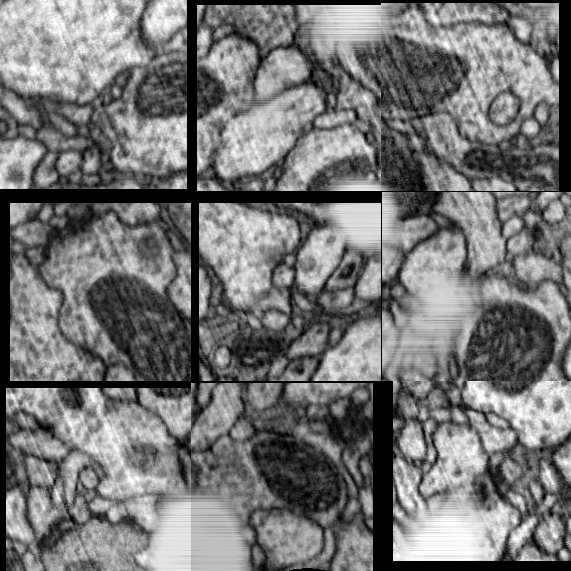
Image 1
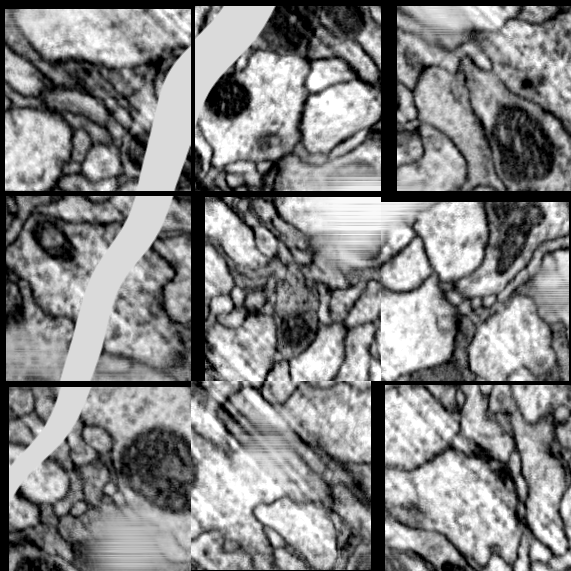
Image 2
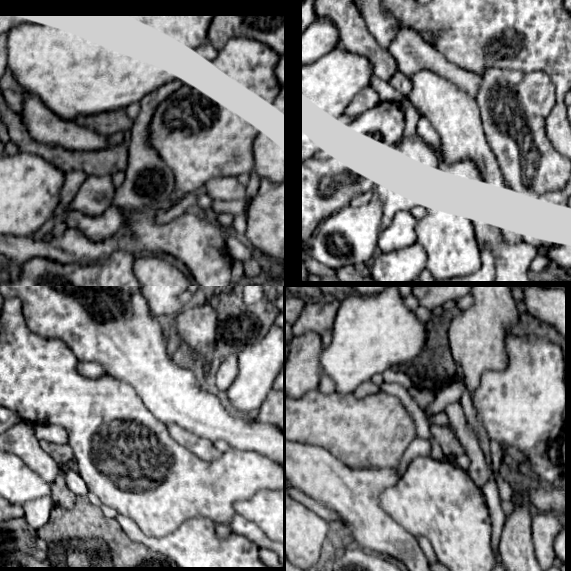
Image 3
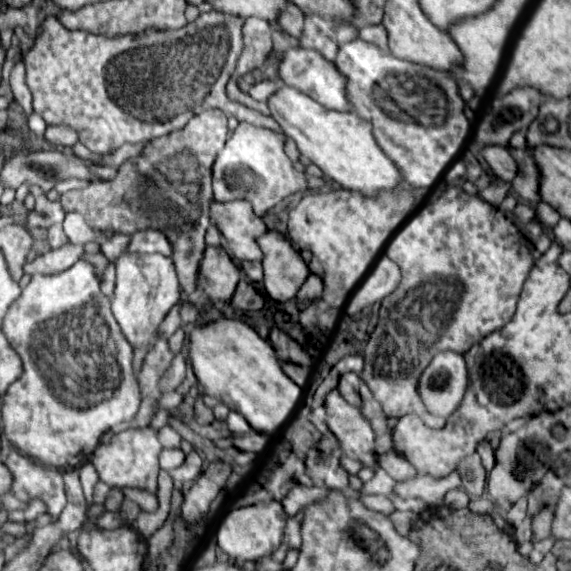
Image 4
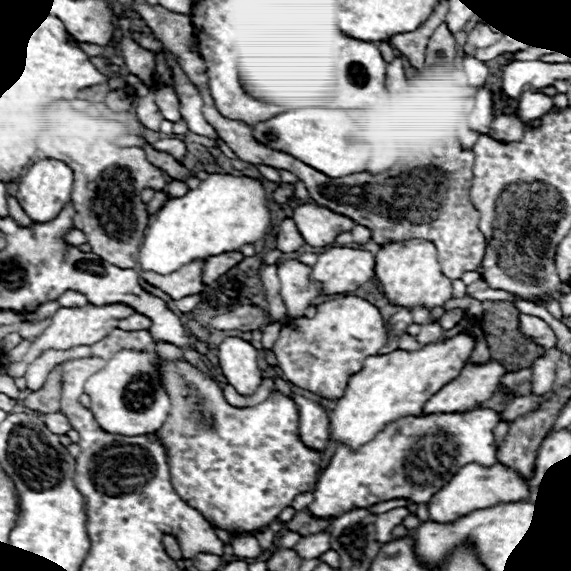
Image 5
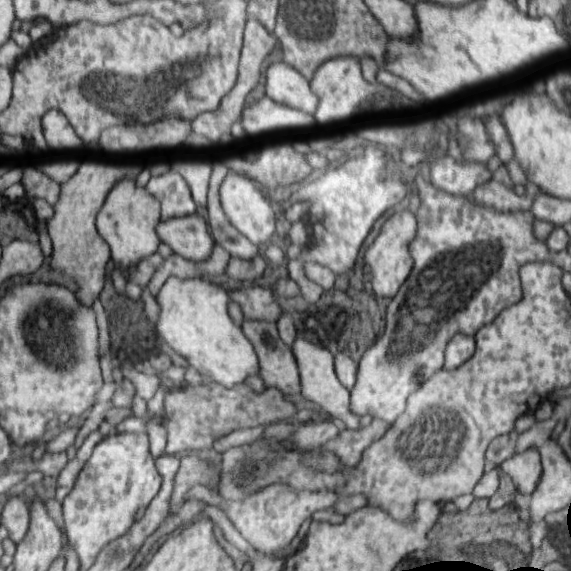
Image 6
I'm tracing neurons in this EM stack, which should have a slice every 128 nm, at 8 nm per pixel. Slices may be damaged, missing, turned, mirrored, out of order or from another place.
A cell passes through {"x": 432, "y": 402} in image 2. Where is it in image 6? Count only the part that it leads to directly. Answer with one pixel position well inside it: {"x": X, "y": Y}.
{"x": 196, "y": 415}

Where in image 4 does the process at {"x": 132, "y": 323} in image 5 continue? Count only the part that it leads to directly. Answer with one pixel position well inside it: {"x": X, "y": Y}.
{"x": 350, "y": 383}

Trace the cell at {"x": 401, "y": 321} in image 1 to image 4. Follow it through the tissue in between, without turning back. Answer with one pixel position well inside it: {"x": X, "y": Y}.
{"x": 169, "y": 401}

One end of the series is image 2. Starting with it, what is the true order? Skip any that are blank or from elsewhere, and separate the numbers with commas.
2, 3, 6, 1, 4, 5

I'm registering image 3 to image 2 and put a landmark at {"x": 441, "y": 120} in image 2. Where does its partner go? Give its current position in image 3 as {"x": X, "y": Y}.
{"x": 428, "y": 82}

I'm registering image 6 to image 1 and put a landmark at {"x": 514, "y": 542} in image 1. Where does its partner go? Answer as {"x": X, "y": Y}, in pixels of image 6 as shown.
{"x": 66, "y": 543}

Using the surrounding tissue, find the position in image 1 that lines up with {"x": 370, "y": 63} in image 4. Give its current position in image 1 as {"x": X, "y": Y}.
{"x": 216, "y": 62}

